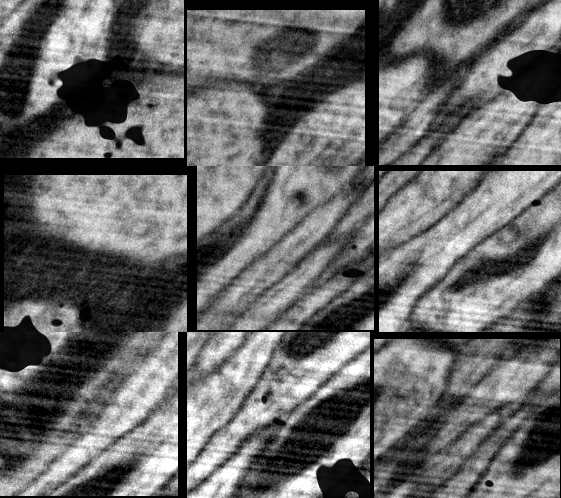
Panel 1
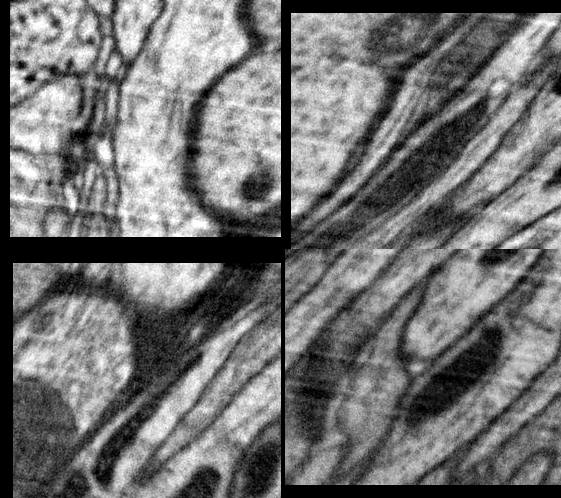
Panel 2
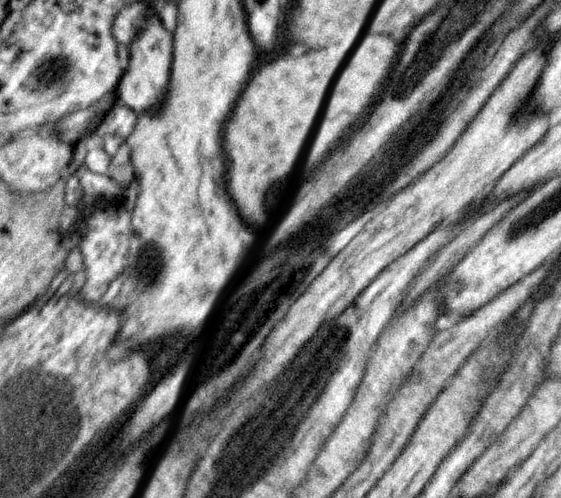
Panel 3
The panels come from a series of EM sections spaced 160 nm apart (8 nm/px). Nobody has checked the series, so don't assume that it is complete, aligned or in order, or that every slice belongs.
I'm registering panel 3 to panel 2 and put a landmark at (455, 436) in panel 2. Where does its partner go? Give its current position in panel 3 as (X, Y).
(444, 446)

